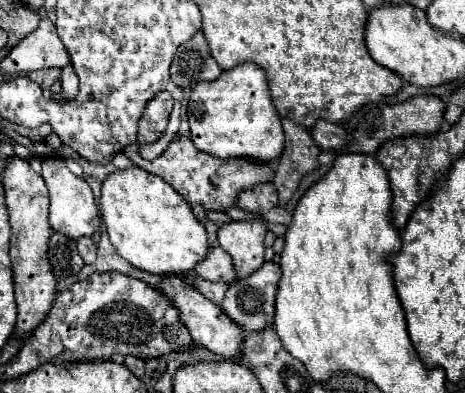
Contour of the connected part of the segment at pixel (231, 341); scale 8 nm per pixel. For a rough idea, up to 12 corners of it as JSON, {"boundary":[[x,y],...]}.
{"boundary":[[161,276],[195,344],[241,354],[243,330],[187,276]]}

